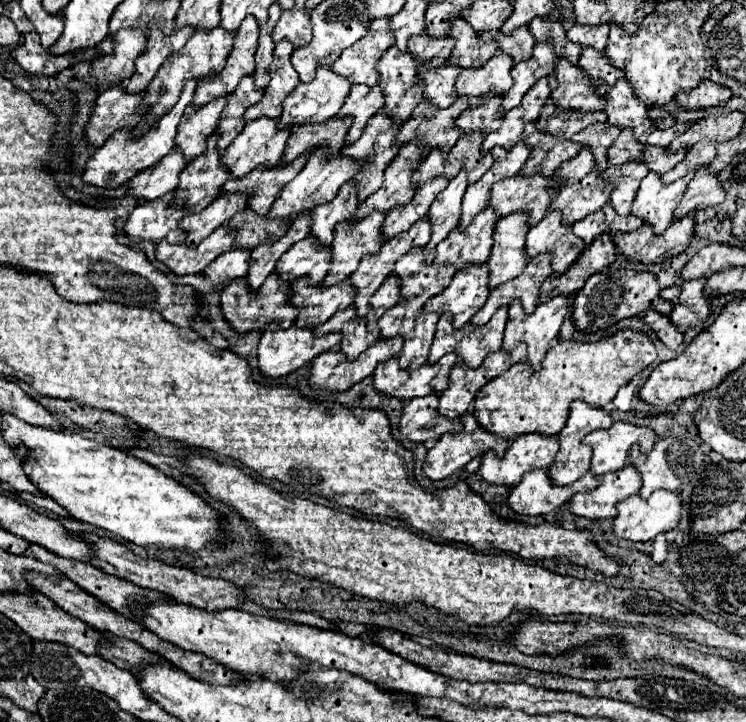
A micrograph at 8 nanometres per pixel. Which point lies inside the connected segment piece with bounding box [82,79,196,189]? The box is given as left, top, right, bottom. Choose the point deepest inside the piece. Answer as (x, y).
(120, 158)

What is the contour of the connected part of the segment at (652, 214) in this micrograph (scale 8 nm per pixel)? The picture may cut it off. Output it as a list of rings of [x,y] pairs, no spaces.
[[[648,173],[640,183],[630,213],[640,217],[646,225],[650,225],[656,235],[662,233],[666,227],[670,227],[672,211],[680,203],[682,193],[686,191],[692,177],[694,173],[688,173],[672,185],[664,185],[658,173]]]

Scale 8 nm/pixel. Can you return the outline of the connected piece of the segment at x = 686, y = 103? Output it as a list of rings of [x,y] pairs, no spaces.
[[[702,81],[696,89],[680,91],[676,95],[676,103],[684,111],[720,107],[720,105],[726,105],[728,99],[730,99],[730,89],[726,89],[718,83],[712,83],[712,81]]]

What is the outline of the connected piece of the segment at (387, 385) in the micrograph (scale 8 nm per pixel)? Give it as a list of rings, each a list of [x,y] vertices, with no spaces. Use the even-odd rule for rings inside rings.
[[[448,353],[434,365],[418,369],[400,369],[398,357],[380,363],[372,375],[374,389],[382,395],[396,397],[402,401],[414,397],[426,397],[428,393],[442,393],[448,383],[448,373],[456,363],[456,355]]]

